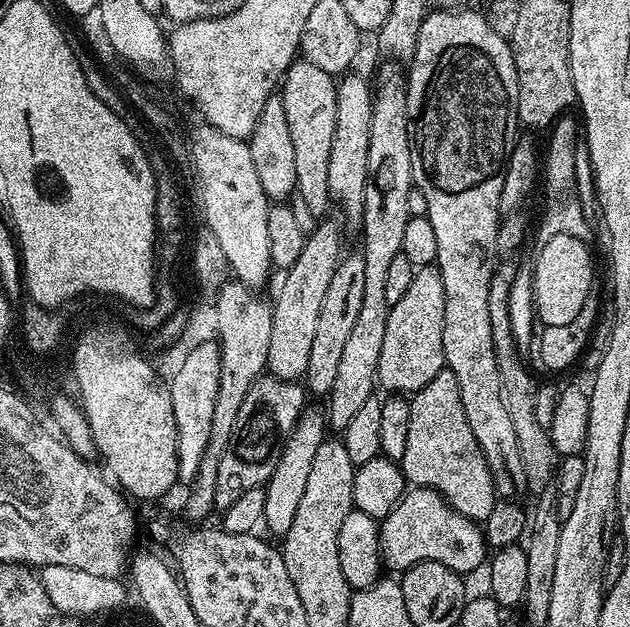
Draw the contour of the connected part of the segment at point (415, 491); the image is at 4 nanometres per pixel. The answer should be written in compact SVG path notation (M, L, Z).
M409 487L404 495L379 521L380 559L385 569L393 568L402 574L420 560L442 562L450 570L469 574L480 563L485 563L490 549L484 540L483 527L477 521L458 514L433 488Z

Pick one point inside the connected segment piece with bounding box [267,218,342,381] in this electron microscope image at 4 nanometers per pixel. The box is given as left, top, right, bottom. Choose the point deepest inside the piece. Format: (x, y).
(298, 302)

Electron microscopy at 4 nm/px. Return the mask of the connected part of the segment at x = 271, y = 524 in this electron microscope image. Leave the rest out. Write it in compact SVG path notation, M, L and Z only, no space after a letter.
M312 406L305 407L296 419L290 438L286 438L286 446L282 450L282 458L278 458L278 466L274 466L274 474L264 485L266 506L264 507L263 527L269 528L276 538L283 538L286 530L290 530L290 522L294 522L294 514L298 510L302 493L306 490L306 481L314 463L314 453L326 439L326 416Z

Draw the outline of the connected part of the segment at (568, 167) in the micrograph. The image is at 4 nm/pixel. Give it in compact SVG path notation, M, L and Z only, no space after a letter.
M565 114L551 125L548 136L548 153L542 156L542 188L544 184L544 217L540 220L541 241L554 238L558 234L572 232L572 228L580 228L580 219L586 216L584 204L580 201L580 184L576 181L576 136L578 140L578 120L575 115Z

